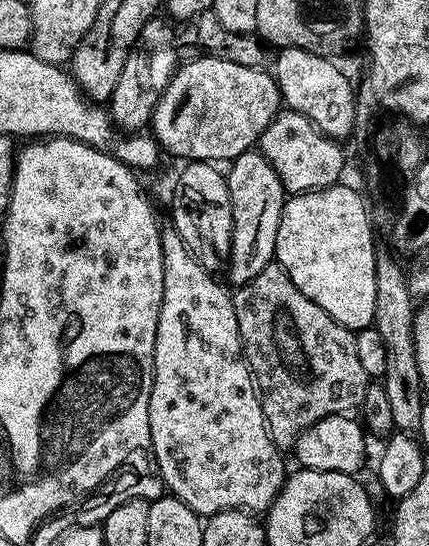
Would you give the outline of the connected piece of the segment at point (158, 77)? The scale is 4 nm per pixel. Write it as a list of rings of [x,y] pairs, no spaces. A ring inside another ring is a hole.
[[[156,16],[143,25],[121,70],[121,80],[117,80],[117,88],[113,88],[111,93],[109,113],[120,131],[137,132],[150,123],[151,113],[161,100],[169,80],[178,70],[181,57],[177,50],[177,38],[171,26],[173,24],[164,18]]]

